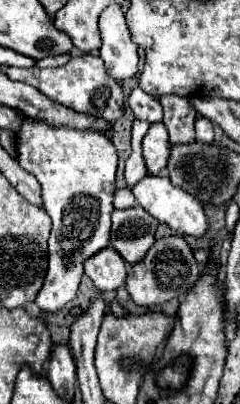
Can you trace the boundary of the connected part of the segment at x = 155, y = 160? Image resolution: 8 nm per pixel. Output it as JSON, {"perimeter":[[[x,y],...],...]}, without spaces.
{"perimeter":[[[150,127],[144,141],[142,141],[142,153],[148,167],[148,175],[162,175],[166,169],[166,161],[170,157],[170,145],[168,145],[168,133],[166,127]]]}

